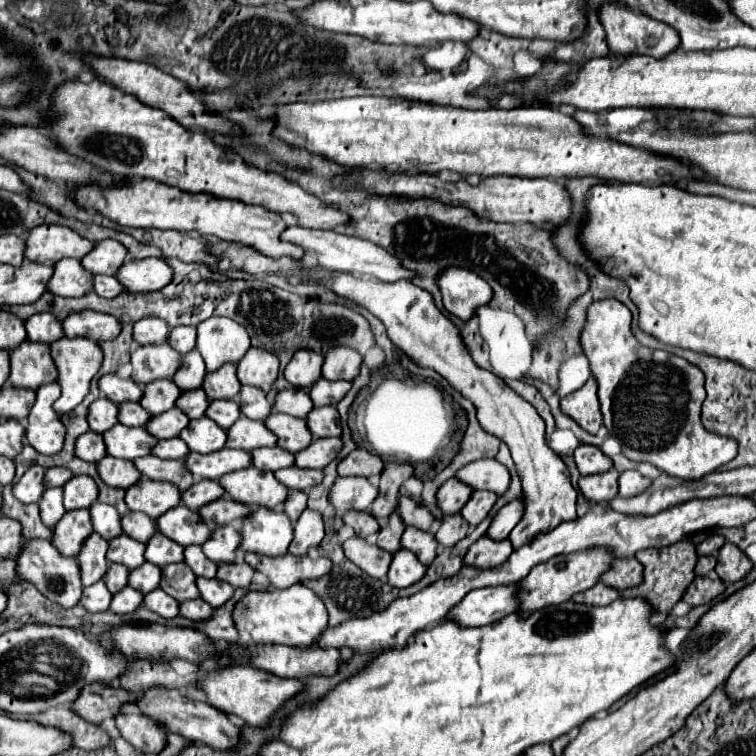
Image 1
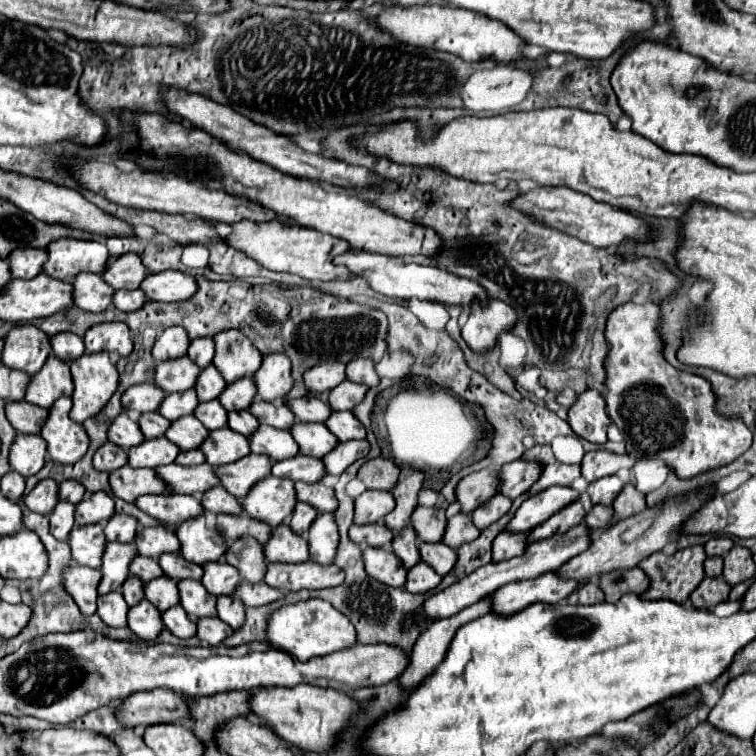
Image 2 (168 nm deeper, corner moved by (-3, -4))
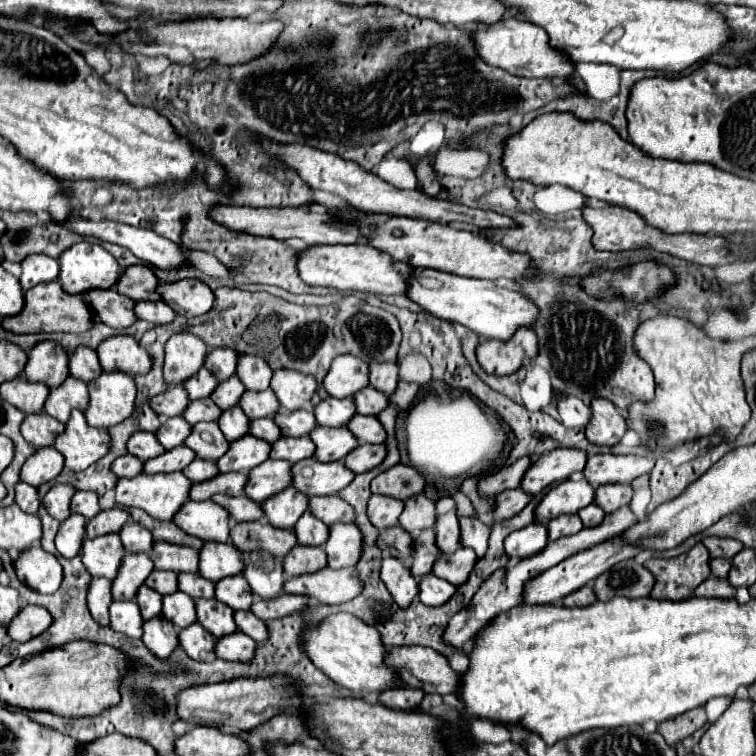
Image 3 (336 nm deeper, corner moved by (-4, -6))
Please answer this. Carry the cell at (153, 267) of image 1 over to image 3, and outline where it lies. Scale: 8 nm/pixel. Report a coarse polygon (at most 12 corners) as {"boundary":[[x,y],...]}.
{"boundary":[[198,279],[160,287],[160,297],[182,317],[212,309],[214,293]]}

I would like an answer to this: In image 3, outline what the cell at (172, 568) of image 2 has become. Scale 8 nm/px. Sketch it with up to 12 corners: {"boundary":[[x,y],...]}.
{"boundary":[[178,575],[192,599],[212,599],[214,583],[202,575]]}

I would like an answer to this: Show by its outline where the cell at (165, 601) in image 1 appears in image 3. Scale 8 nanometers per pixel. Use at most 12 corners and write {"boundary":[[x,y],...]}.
{"boundary":[[200,623],[182,629],[180,647],[194,661],[212,653],[216,639]]}

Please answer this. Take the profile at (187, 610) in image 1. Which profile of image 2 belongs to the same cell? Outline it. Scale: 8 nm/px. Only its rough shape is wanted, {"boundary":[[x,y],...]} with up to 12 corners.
{"boundary":[[217,617],[197,619],[197,637],[209,645],[233,629]]}

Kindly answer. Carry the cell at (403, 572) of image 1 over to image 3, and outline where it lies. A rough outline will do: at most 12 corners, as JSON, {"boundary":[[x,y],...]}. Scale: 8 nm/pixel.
{"boundary":[[436,575],[420,583],[420,601],[444,605],[456,587]]}

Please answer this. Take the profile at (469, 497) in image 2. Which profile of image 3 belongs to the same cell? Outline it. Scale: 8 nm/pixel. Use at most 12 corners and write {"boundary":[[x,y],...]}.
{"boundary":[[532,457],[484,477],[478,483],[482,497],[494,497],[520,487]]}

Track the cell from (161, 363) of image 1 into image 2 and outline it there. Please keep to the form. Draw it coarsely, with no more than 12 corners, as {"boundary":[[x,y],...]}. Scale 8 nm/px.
{"boundary":[[187,355],[161,361],[153,383],[165,393],[195,385],[201,369]]}

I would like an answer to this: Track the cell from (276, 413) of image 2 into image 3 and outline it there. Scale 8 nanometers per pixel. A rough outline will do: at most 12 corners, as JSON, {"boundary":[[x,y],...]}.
{"boundary":[[312,409],[280,411],[282,435],[308,435],[318,423]]}

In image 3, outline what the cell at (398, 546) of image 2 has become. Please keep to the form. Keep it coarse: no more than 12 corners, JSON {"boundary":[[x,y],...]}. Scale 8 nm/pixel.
{"boundary":[[434,529],[414,539],[412,575],[432,573],[440,555]]}

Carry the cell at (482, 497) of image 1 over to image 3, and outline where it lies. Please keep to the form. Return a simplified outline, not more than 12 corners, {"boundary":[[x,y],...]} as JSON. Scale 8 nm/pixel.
{"boundary":[[522,489],[496,495],[496,521],[520,513],[530,495]]}

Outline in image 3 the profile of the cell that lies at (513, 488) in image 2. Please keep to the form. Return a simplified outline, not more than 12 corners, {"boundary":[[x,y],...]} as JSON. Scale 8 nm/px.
{"boundary":[[580,449],[540,455],[522,479],[530,495],[586,467]]}

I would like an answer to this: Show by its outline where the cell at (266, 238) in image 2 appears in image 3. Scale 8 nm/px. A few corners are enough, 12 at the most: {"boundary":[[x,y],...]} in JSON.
{"boundary":[[314,245],[310,285],[404,295],[414,267],[372,245]]}

